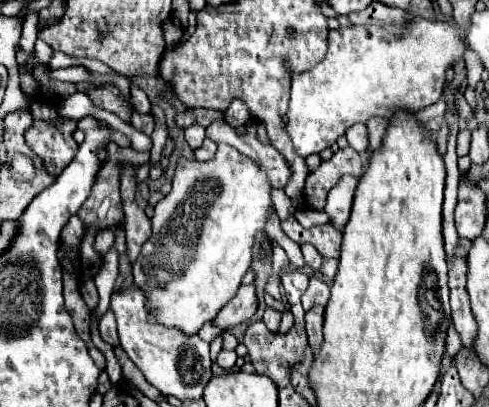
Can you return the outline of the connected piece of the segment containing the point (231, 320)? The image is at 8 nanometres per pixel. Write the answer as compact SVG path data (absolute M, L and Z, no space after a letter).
M240 285L238 293L220 309L212 325L220 327L222 331L232 329L234 325L248 321L256 313L256 309L258 309L258 299L254 285Z

